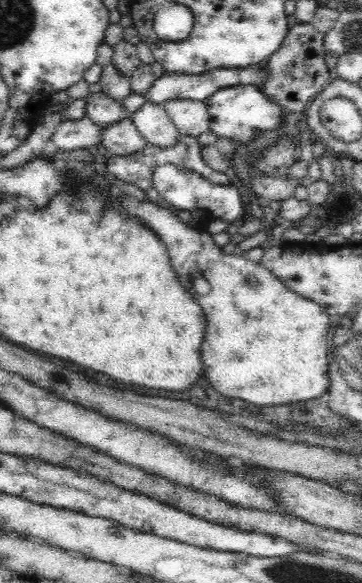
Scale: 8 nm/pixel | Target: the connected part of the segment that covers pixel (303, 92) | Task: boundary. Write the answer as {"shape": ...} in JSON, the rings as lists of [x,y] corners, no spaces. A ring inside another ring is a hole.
{"shape":[[[293,21],[281,47],[267,59],[265,65],[267,65],[269,77],[265,79],[265,85],[261,87],[261,91],[273,103],[277,103],[285,113],[305,113],[311,101],[333,83],[335,75],[329,71],[325,63],[327,53],[323,49],[323,39],[325,39],[325,33],[315,29],[311,23],[307,25],[307,23]]]}

